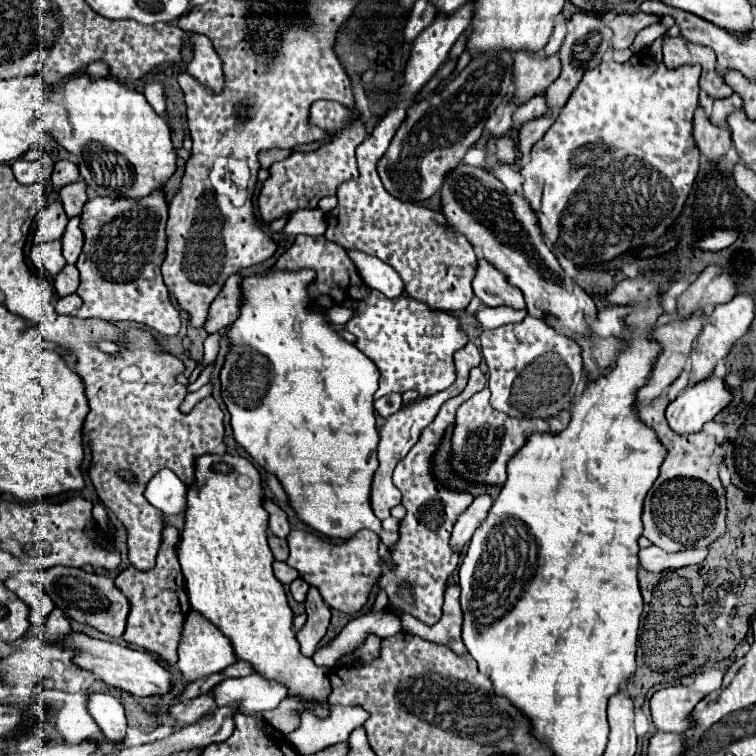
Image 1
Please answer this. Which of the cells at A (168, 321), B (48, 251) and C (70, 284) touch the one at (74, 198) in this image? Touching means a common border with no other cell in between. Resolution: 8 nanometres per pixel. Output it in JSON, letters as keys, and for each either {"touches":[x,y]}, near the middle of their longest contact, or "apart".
{"A":{"touches":[82,207]},"B":"apart","C":"apart"}

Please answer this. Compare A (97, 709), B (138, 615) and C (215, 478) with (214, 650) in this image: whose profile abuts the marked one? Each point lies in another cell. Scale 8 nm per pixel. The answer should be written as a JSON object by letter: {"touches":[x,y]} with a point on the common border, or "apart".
{"A":"apart","B":{"touches":[180,638]},"C":{"touches":[218,630]}}

